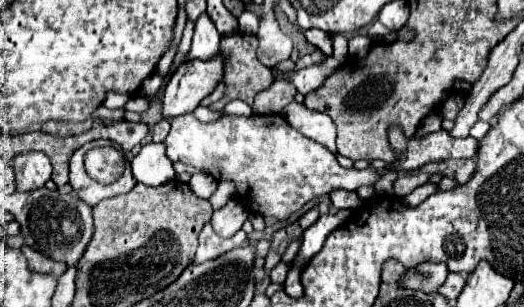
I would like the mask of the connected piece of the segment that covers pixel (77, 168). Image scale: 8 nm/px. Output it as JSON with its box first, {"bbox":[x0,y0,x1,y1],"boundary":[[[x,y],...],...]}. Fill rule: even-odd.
{"bbox":[70,139,136,207],"boundary":[[[101,139],[100,141],[90,141],[86,145],[82,145],[78,151],[74,151],[72,159],[70,159],[70,185],[74,189],[74,193],[84,201],[88,203],[90,207],[94,207],[96,203],[100,203],[102,199],[110,199],[110,197],[116,197],[116,195],[122,195],[122,193],[128,193],[136,181],[132,177],[132,171],[130,171],[130,163],[126,163],[126,171],[120,179],[116,179],[114,183],[108,183],[108,185],[102,185],[94,179],[88,177],[88,173],[84,171],[84,155],[88,149],[94,149],[94,147],[115,146],[115,144],[109,140]]]}

